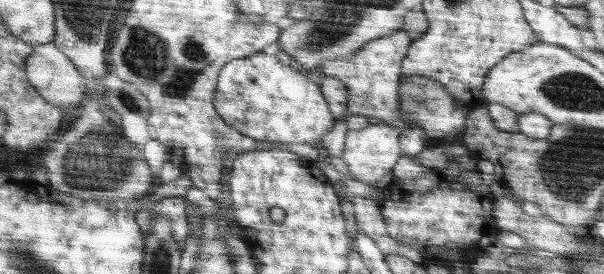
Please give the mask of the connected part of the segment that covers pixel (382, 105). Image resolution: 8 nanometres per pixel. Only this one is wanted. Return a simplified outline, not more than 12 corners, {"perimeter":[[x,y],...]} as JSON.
{"perimeter":[[404,28],[318,66],[347,87],[348,113],[396,126]]}

